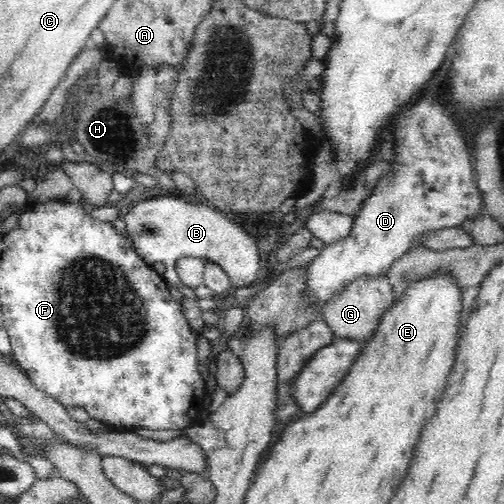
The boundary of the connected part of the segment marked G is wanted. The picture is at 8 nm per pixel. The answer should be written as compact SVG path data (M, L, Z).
M362 275L344 283L323 306L323 318L336 339L366 340L372 338L377 320L394 300L392 284L387 275Z

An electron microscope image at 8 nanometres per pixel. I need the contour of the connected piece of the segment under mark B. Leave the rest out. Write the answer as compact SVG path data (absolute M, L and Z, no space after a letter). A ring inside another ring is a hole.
M172 192L164 196L144 197L140 203L135 203L128 211L123 211L122 217L126 222L126 234L132 240L136 254L151 266L155 263L166 265L163 274L165 281L187 297L182 310L196 334L200 334L205 326L203 312L197 305L194 291L184 286L176 276L174 266L180 257L202 257L220 265L229 276L233 290L252 288L262 275L254 237L240 222L236 222L233 215L210 204L192 204L177 192Z

